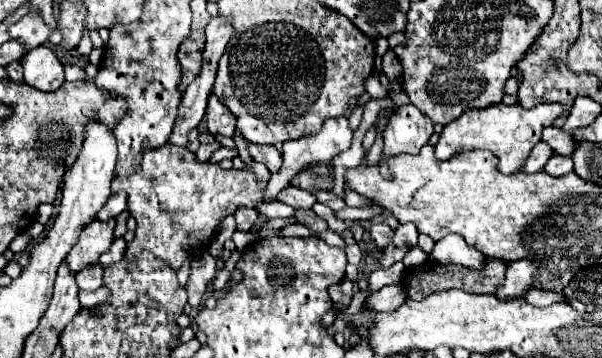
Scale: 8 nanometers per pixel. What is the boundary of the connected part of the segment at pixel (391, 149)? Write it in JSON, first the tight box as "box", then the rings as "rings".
{"box":[381,104,433,178],"rings":[[[405,104],[401,106],[387,122],[387,128],[383,132],[383,156],[381,156],[381,176],[391,178],[391,170],[387,166],[387,160],[397,154],[417,154],[419,148],[423,148],[429,138],[433,136],[433,120],[425,116],[417,106]]]}

